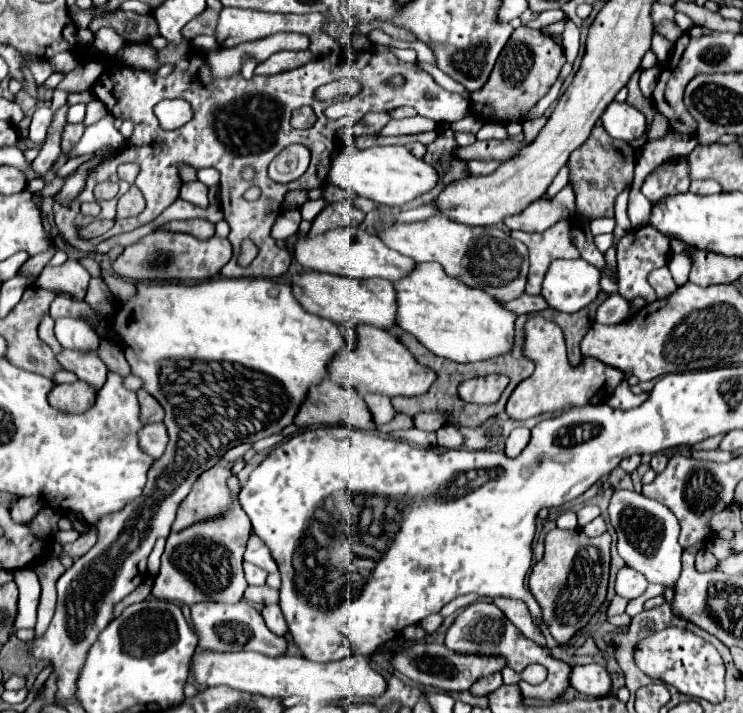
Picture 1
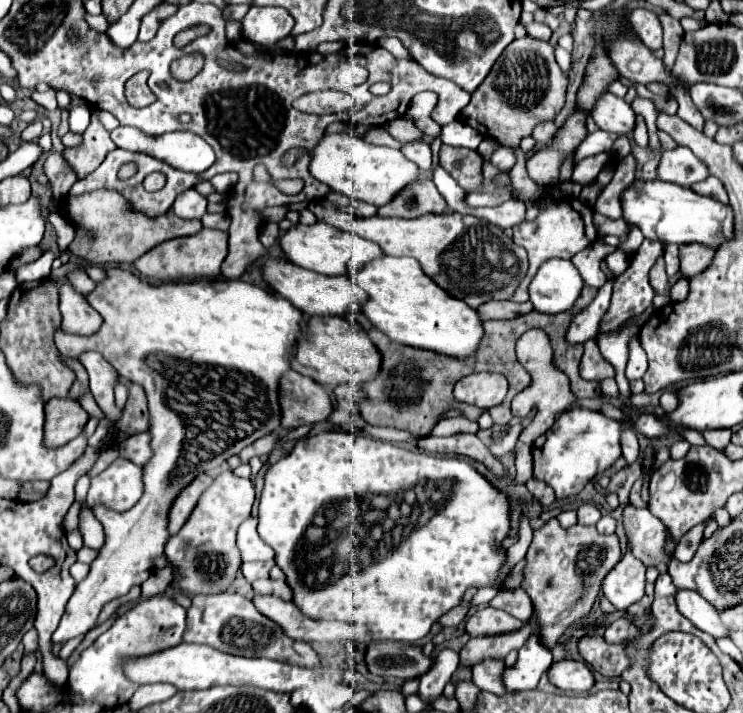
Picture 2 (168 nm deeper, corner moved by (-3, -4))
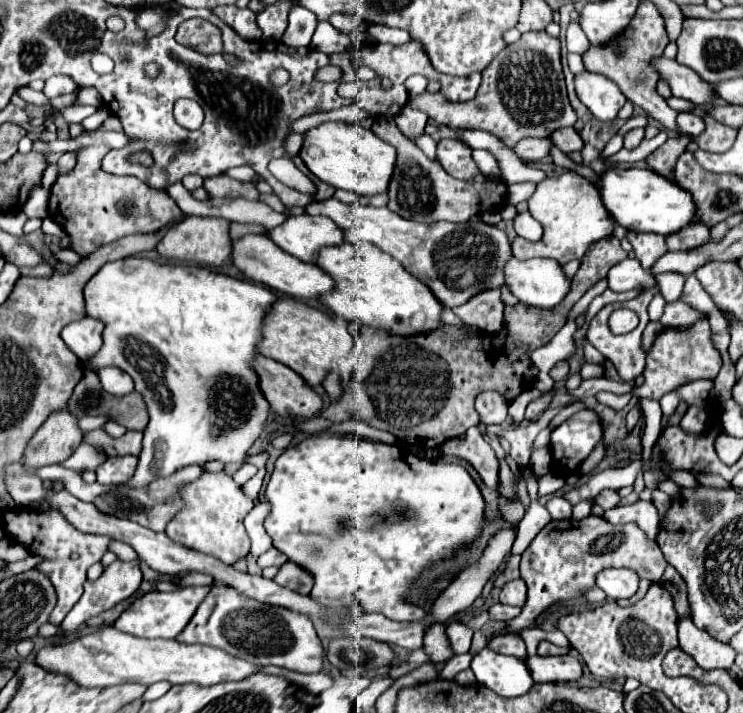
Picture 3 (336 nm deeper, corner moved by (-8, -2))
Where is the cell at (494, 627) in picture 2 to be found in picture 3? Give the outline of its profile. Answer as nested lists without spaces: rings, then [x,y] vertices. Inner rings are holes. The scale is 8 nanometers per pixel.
[[[493,604],[491,608],[489,608],[489,618],[491,620],[513,620],[517,614],[521,612],[521,608],[517,608],[517,606],[507,606],[507,604]]]

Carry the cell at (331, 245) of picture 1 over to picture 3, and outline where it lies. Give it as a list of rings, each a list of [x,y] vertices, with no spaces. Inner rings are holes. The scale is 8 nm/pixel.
[[[289,216],[283,224],[267,230],[267,236],[287,254],[311,262],[323,246],[343,242],[343,232],[325,216]]]

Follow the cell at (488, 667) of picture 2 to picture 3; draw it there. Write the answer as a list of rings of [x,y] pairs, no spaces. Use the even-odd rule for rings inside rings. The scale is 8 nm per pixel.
[[[501,634],[495,636],[489,646],[493,652],[499,654],[507,654],[507,656],[515,656],[515,658],[527,658],[527,650],[525,650],[525,642],[521,640],[519,634]]]

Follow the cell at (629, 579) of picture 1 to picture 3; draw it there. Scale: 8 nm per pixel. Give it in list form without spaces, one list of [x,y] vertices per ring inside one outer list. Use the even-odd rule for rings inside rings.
[[[609,568],[609,570],[601,570],[597,574],[595,584],[611,600],[619,600],[619,598],[631,598],[637,592],[637,580],[639,580],[639,576],[633,570]]]

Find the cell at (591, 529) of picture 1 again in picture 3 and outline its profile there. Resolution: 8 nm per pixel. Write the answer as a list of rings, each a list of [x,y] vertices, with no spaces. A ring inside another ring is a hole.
[[[637,500],[635,504],[615,506],[615,508],[607,510],[603,514],[603,518],[607,518],[607,522],[611,522],[611,524],[633,522],[633,524],[637,524],[653,540],[655,540],[655,534],[659,532],[659,512],[653,506],[653,502]]]

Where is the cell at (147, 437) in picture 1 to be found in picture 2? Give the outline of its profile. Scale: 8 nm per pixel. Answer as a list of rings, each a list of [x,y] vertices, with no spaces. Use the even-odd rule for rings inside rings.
[[[142,432],[142,434],[134,434],[130,438],[126,438],[120,444],[120,456],[132,460],[134,464],[144,466],[150,458],[152,458],[152,446],[150,446],[150,432]]]

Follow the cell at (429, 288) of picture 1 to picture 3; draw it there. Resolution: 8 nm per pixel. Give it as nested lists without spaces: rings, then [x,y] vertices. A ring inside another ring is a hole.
[[[347,242],[343,246],[325,246],[317,252],[313,264],[335,282],[331,292],[317,298],[335,316],[395,334],[419,334],[423,330],[439,328],[439,314],[443,312],[443,306],[435,302],[431,290],[427,290],[427,286],[423,286],[417,278],[411,278],[411,274],[407,274],[395,258],[383,254],[383,250],[375,244],[361,242],[355,246]]]

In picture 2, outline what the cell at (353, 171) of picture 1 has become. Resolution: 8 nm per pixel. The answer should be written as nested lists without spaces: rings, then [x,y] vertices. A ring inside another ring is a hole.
[[[350,132],[326,134],[322,144],[318,144],[318,148],[314,150],[310,172],[316,180],[328,184],[330,190],[346,194],[350,200],[362,200],[374,206],[388,204],[400,190],[404,190],[412,182],[418,182],[420,178],[418,166],[400,150],[368,144]]]

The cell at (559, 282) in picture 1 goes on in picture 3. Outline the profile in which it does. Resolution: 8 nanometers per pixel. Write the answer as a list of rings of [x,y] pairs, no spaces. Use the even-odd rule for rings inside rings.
[[[511,256],[503,266],[503,274],[509,292],[519,302],[537,308],[557,306],[571,286],[563,268],[547,258],[519,260]]]

